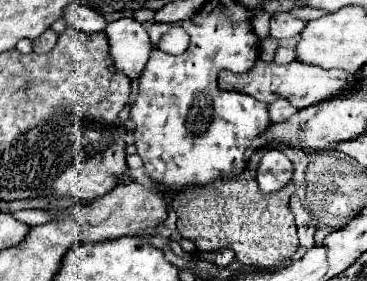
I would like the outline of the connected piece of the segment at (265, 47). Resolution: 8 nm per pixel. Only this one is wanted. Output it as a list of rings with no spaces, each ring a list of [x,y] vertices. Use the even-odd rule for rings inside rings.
[[[273,37],[266,38],[260,44],[259,58],[265,62],[271,62],[274,59],[278,47],[277,39]]]

